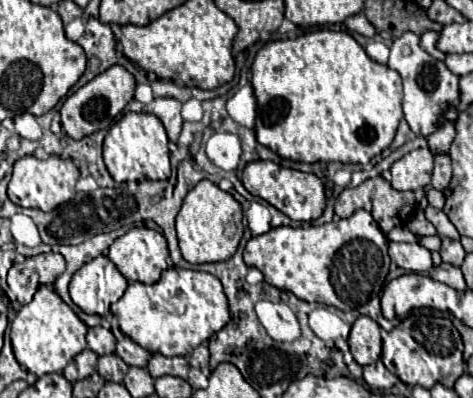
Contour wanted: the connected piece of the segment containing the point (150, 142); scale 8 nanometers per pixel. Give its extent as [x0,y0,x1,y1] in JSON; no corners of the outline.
[104,112,170,182]

